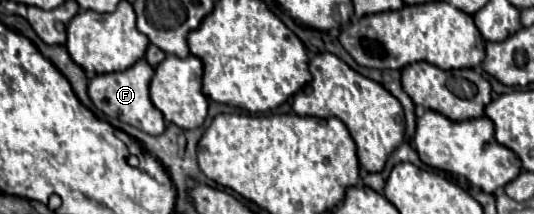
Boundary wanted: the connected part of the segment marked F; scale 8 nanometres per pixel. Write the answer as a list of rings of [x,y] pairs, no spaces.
[[[141,59],[133,67],[119,71],[119,73],[105,73],[105,75],[95,75],[89,81],[89,97],[95,103],[99,111],[103,111],[109,117],[117,117],[123,123],[129,123],[149,135],[161,135],[165,131],[165,117],[163,113],[151,103],[149,97],[149,81],[153,77],[153,67]]]

